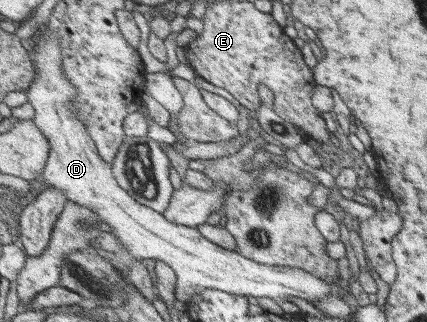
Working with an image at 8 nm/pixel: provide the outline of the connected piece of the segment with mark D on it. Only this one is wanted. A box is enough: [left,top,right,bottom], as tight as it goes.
[26,25,334,304]

